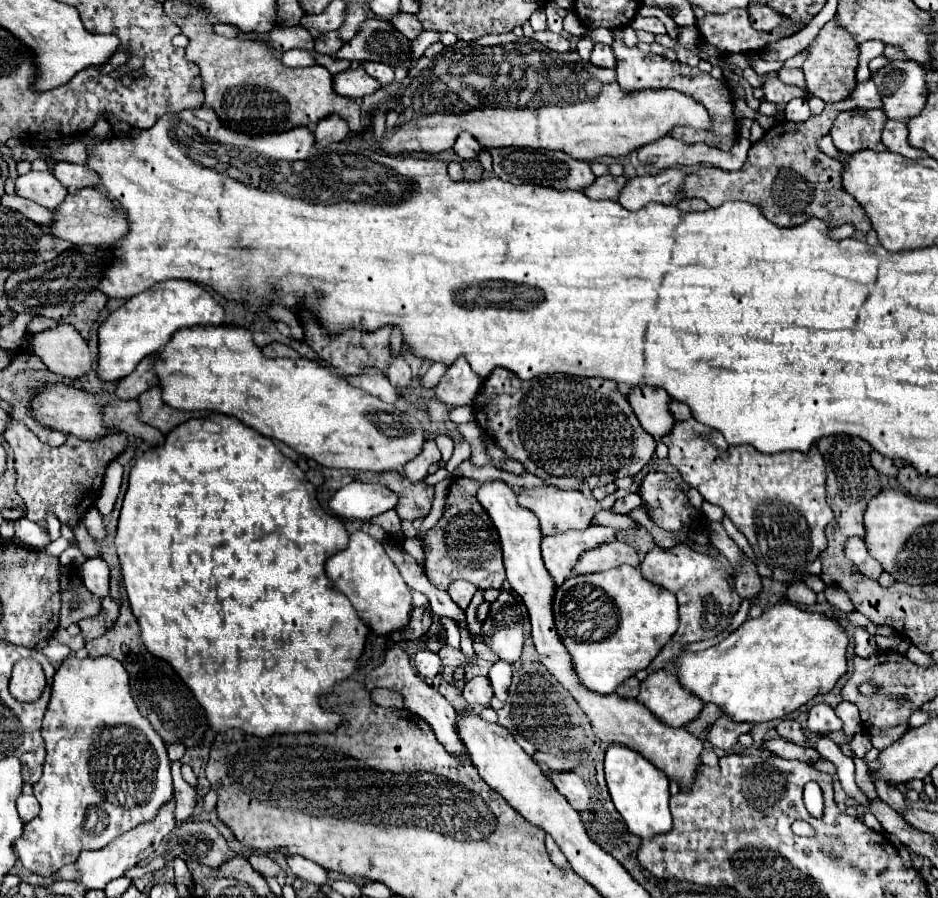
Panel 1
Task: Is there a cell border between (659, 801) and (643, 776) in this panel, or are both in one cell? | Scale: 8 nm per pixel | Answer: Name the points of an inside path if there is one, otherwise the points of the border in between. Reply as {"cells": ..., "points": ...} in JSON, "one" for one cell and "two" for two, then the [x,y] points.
{"cells":"one","points":[[651,789]]}

